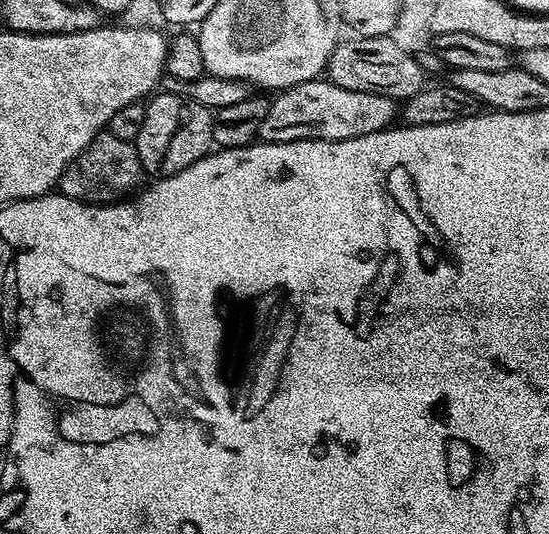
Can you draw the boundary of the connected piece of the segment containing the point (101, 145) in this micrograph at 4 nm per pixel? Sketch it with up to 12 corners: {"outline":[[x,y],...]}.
{"outline":[[106,129],[61,175],[60,194],[104,205],[142,186],[136,142]]}

